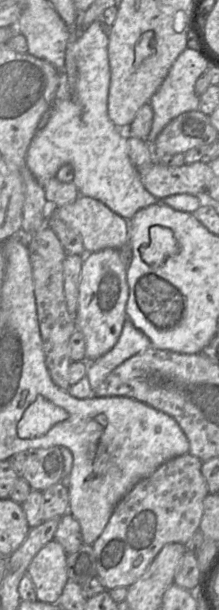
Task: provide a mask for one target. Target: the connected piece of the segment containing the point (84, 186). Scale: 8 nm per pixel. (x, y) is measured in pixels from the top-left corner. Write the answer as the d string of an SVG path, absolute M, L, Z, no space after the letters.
M101 17L75 38L77 81L66 100L56 100L51 116L43 129L37 130L26 154L26 164L36 180L43 185L56 177L64 164L73 166L73 183L80 195L94 198L127 221L142 208L165 204L183 212L194 213L201 198L192 194L175 194L157 198L144 187L138 169L128 153L129 127L117 127L108 116L110 65L109 35L101 26Z

